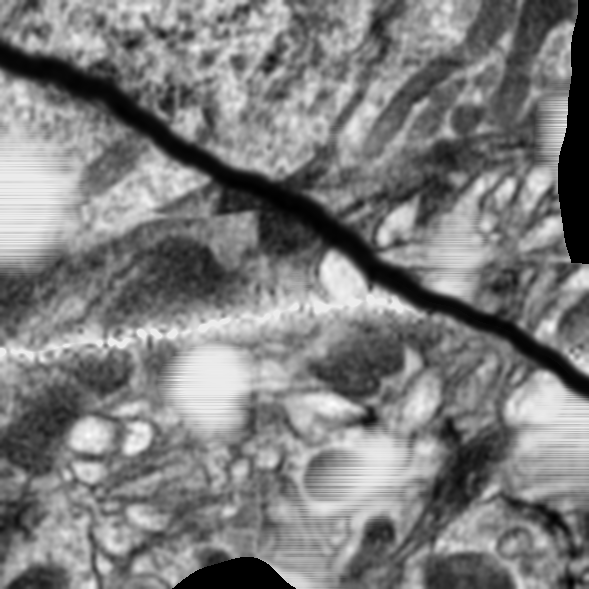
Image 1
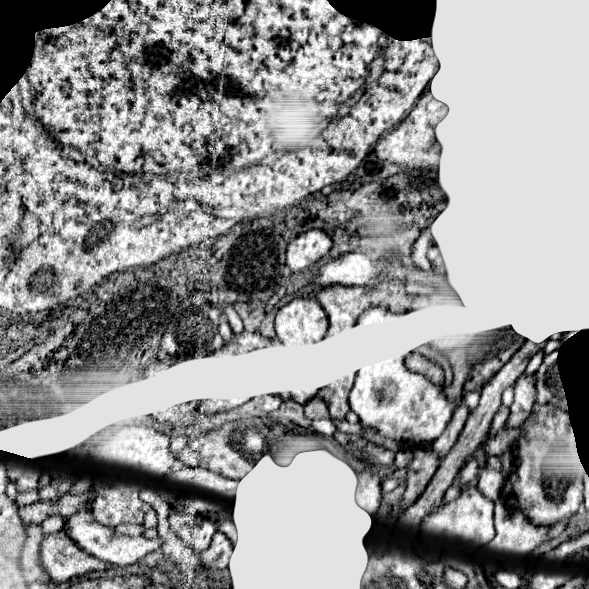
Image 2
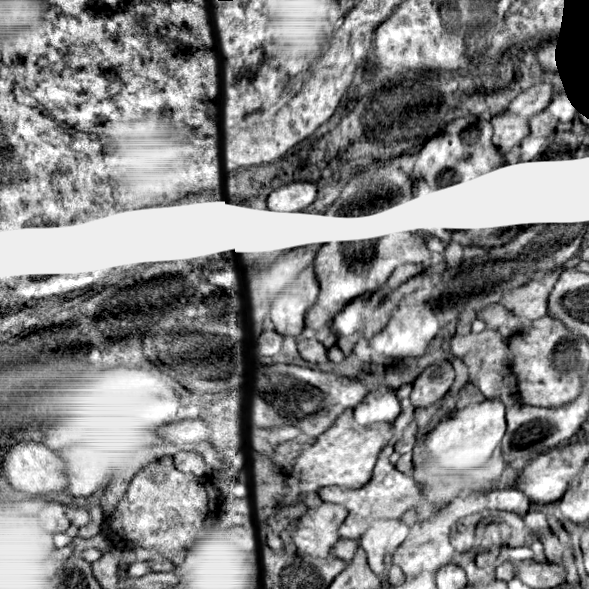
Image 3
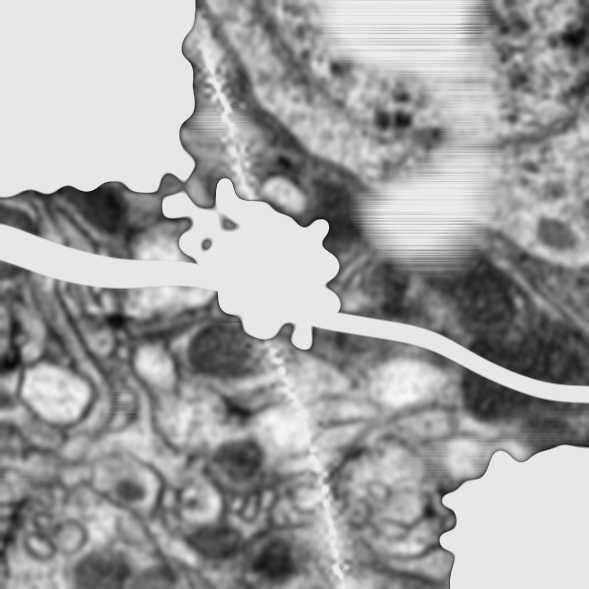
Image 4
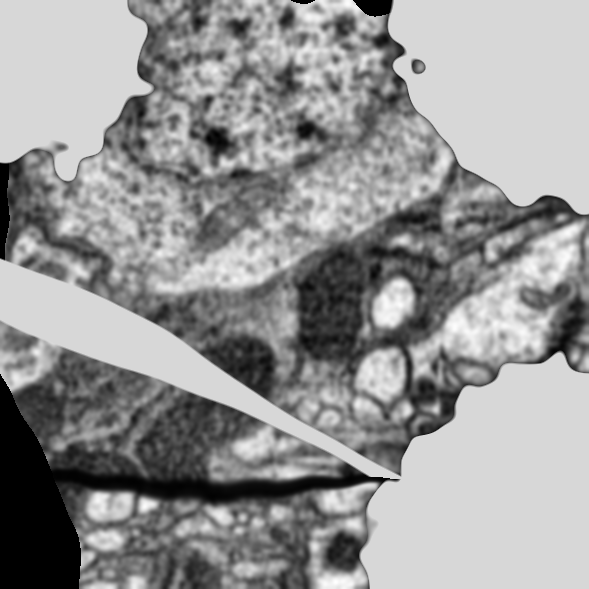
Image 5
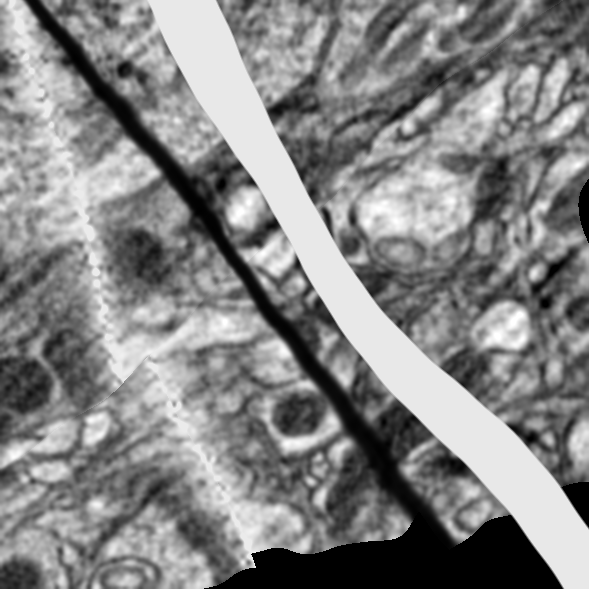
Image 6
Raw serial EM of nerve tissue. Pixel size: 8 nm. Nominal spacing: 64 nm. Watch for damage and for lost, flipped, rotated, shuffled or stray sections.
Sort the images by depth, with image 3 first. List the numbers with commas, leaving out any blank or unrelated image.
3, 4, 2, 1, 6, 5

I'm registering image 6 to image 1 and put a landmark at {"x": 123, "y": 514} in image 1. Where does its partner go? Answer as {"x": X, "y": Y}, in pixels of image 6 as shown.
{"x": 88, "y": 505}

